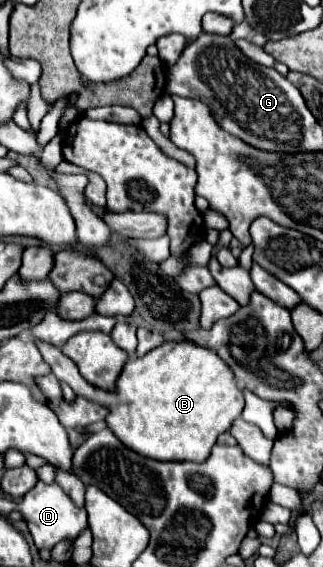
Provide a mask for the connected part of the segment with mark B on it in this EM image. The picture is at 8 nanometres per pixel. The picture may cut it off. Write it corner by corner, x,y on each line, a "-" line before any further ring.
35,341
43,359
51,365
53,375
65,381
79,397
103,405
109,415
107,427
141,457
155,461
195,461
209,457
217,437
225,433
243,411
243,393
235,385
231,369
213,349
193,343
167,341
151,349
143,357
129,359
115,383
113,391
105,391
87,383
77,367
53,345

